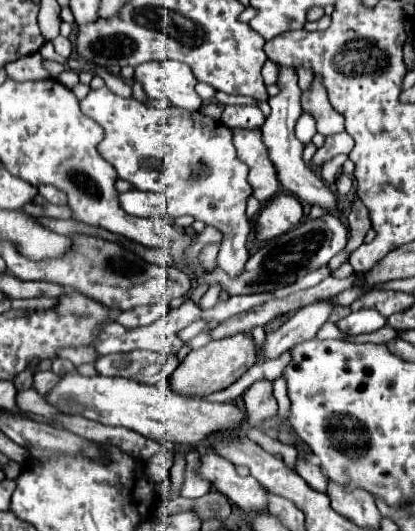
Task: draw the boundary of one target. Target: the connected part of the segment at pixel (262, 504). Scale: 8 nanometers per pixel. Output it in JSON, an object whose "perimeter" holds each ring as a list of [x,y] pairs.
{"perimeter":[[[205,452],[201,454],[199,462],[201,462],[197,468],[199,476],[209,480],[215,486],[215,490],[229,496],[231,502],[235,502],[247,512],[257,512],[267,508],[265,488],[251,476],[241,478],[229,460],[221,458],[215,452]]]}

